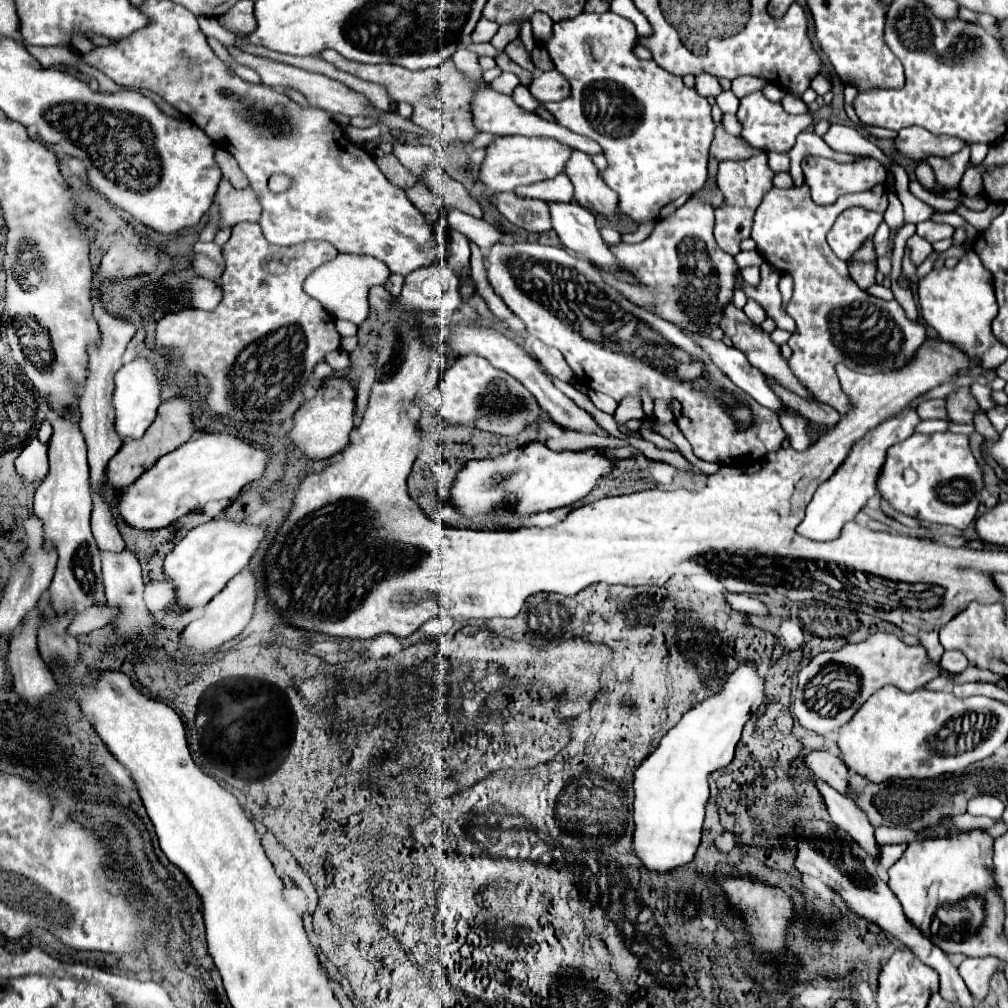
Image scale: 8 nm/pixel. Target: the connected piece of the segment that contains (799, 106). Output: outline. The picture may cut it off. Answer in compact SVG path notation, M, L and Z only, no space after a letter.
M787 94L783 100L781 100L783 108L789 112L789 114L803 114L803 112L809 112L809 106L801 100L801 98L795 98L791 94Z

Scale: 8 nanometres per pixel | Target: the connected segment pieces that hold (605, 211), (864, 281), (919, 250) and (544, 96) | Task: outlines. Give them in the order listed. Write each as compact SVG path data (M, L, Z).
M571 152L565 166L565 174L575 186L573 198L577 204L591 212L603 214L611 222L615 222L621 216L619 210L615 210L615 192L607 190L605 182L599 178L599 170L593 166L591 158L585 152Z
M853 262L849 266L849 274L859 284L859 288L867 290L869 286L875 284L875 268L877 268L877 264L873 264L873 262Z
M913 234L913 236L907 240L907 246L911 248L911 260L913 260L915 266L923 264L923 262L933 254L931 244L929 244L925 238L917 236L917 234Z
M557 70L541 72L535 82L529 86L531 94L541 102L553 102L553 100L565 100L571 92L571 84L563 74Z

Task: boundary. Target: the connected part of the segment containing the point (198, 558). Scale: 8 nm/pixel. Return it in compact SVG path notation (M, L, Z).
M211 520L189 530L189 534L167 554L163 562L163 574L175 586L175 608L193 610L205 606L249 564L263 536L265 534L259 526L245 526L233 520Z

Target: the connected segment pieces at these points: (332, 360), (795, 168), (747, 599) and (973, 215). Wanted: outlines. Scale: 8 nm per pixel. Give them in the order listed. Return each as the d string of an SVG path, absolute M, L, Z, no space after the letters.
M335 350L335 352L327 354L325 362L327 362L335 372L339 372L339 374L343 374L343 372L351 366L349 356L347 356L347 352L345 352L345 350Z
M803 132L799 136L799 142L795 144L795 150L790 150L790 174L793 178L795 186L800 187L804 183L804 175L802 169L800 169L801 160L807 156L807 154L813 154L813 156L825 156L825 158L835 158L839 162L847 162L851 158L857 158L853 154L839 154L835 150L831 150L827 146L827 142L823 138L819 138L815 132Z
M726 593L725 598L732 609L745 613L764 616L768 614L768 609L759 600L752 598L749 594Z
M959 204L953 212L959 214L959 216L963 216L963 218L965 218L971 226L975 226L977 230L985 230L985 228L989 226L989 222L997 216L997 212L999 212L997 206L999 206L999 204L989 204L987 210L983 210L983 212L973 212L973 210L969 210L967 206Z

